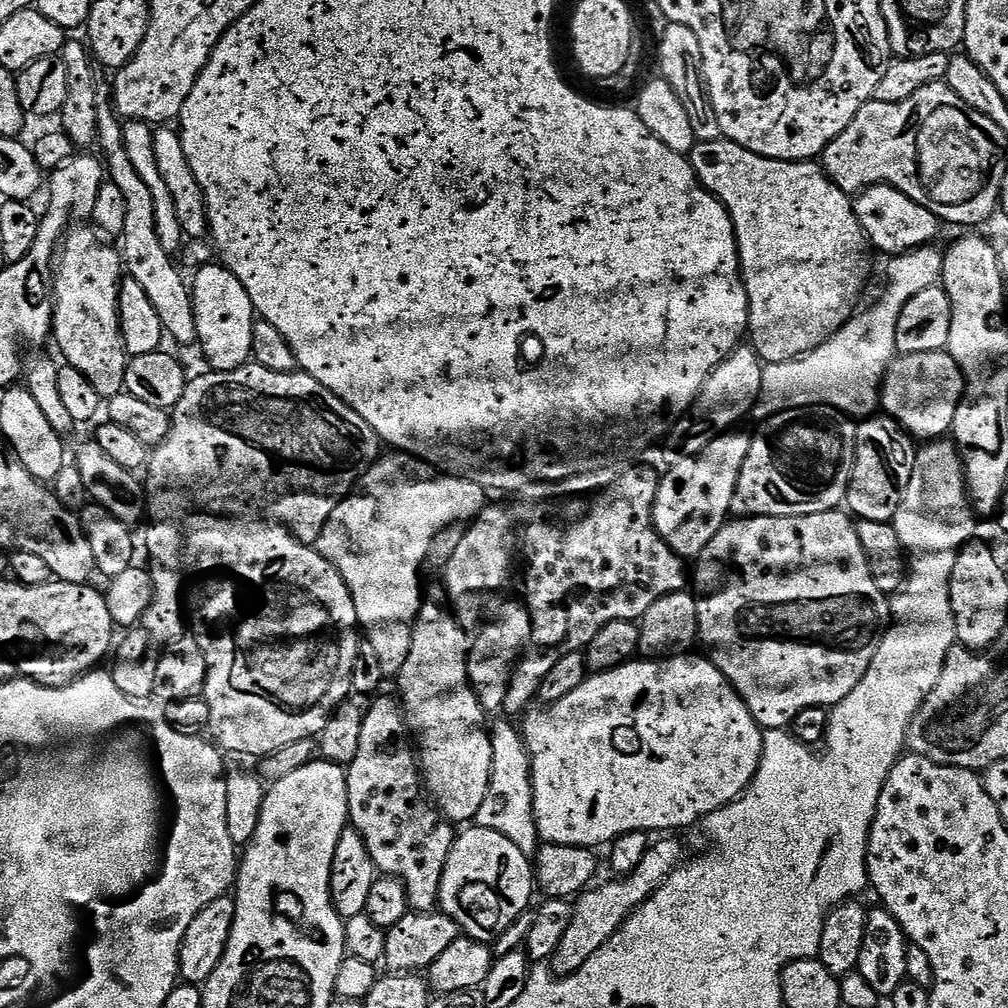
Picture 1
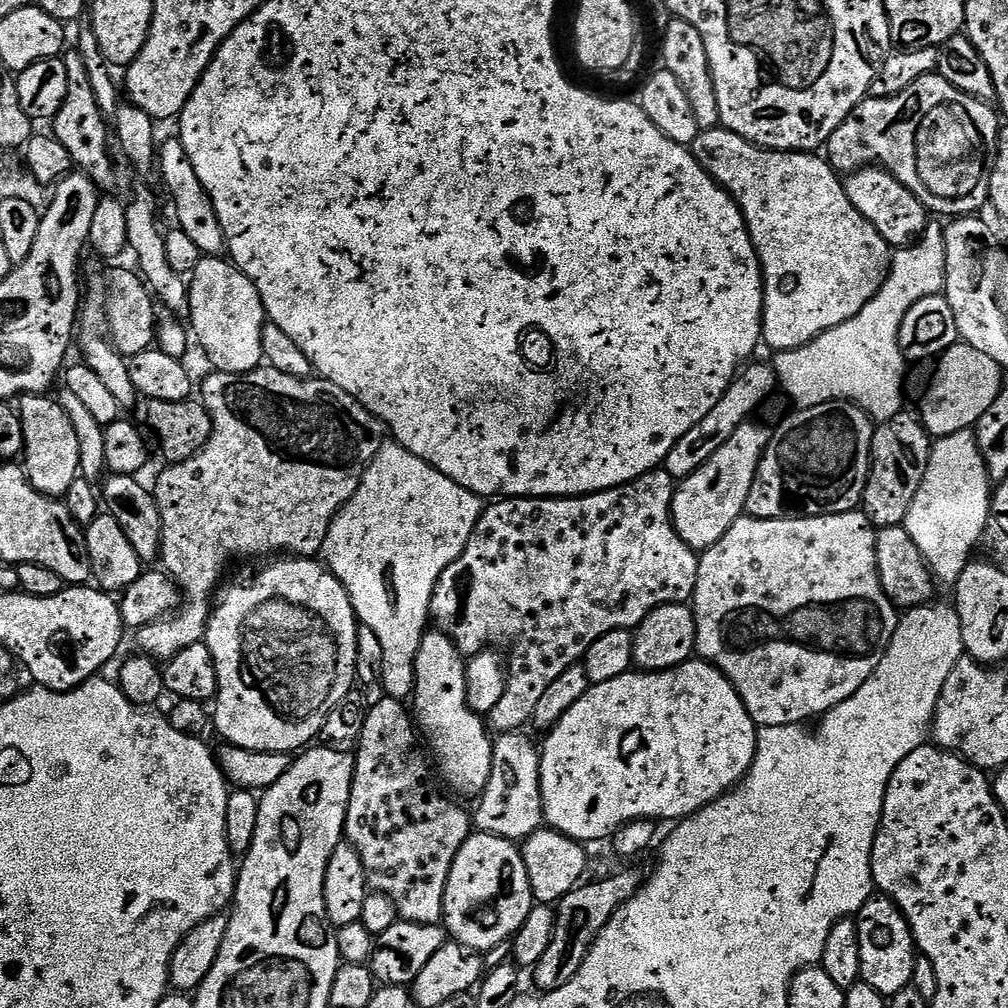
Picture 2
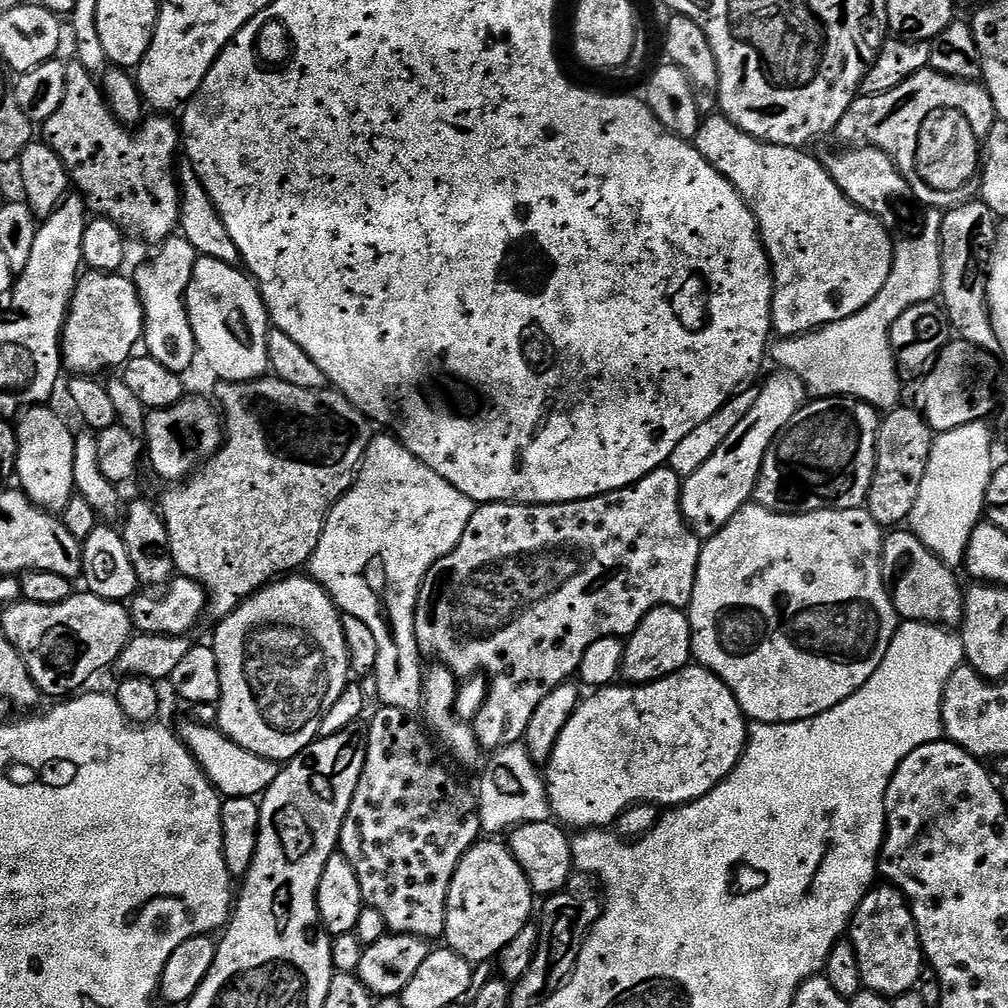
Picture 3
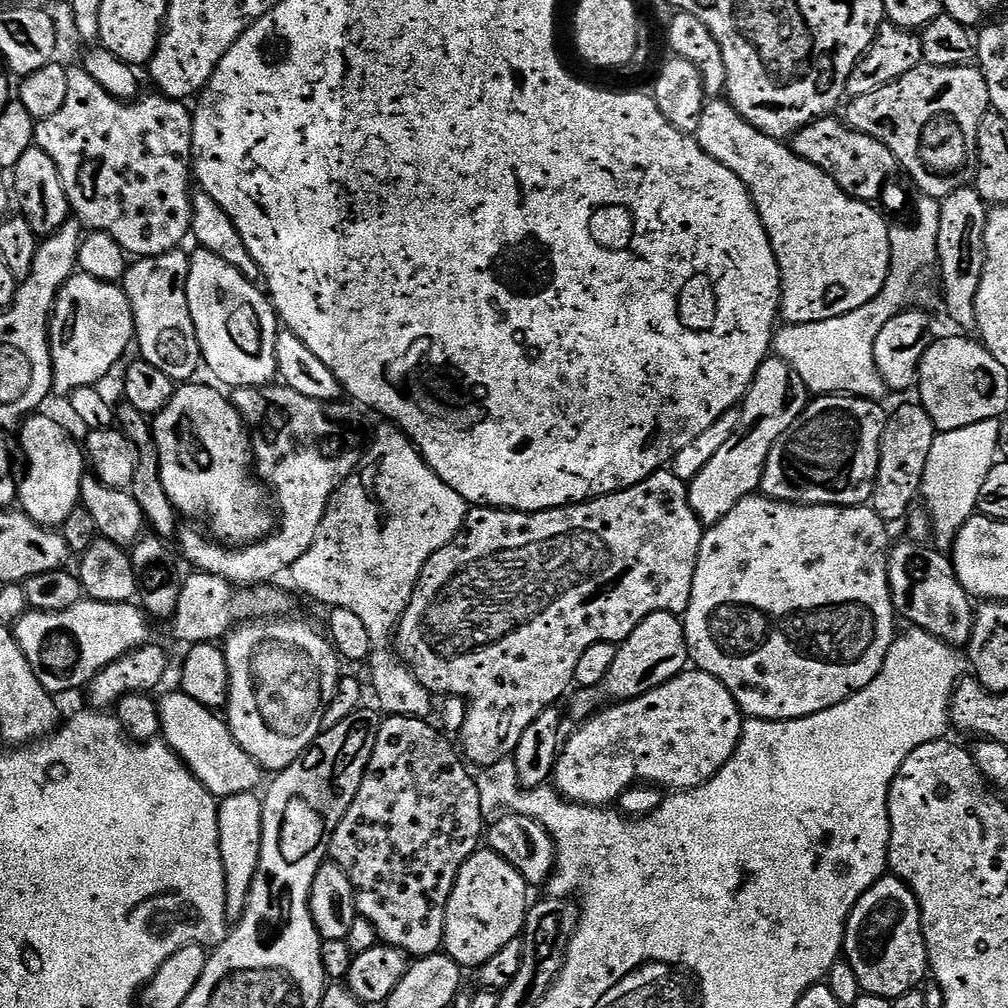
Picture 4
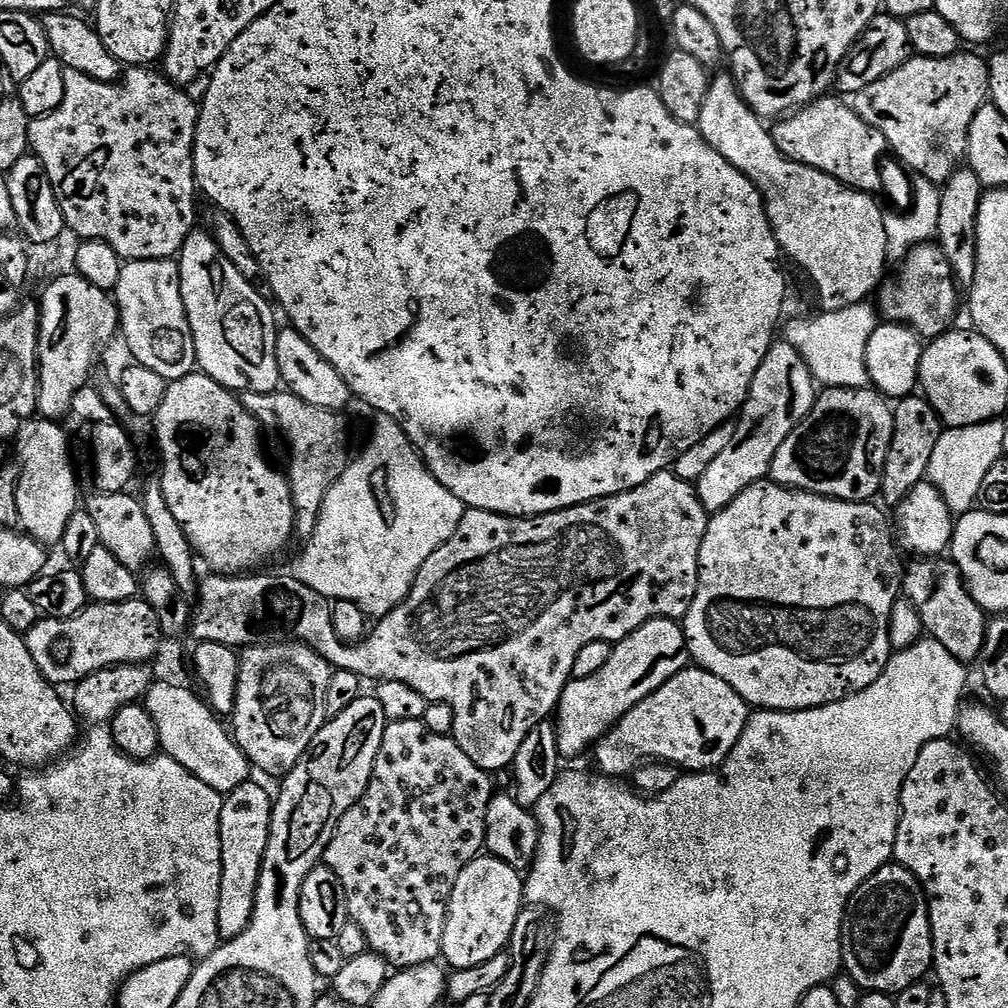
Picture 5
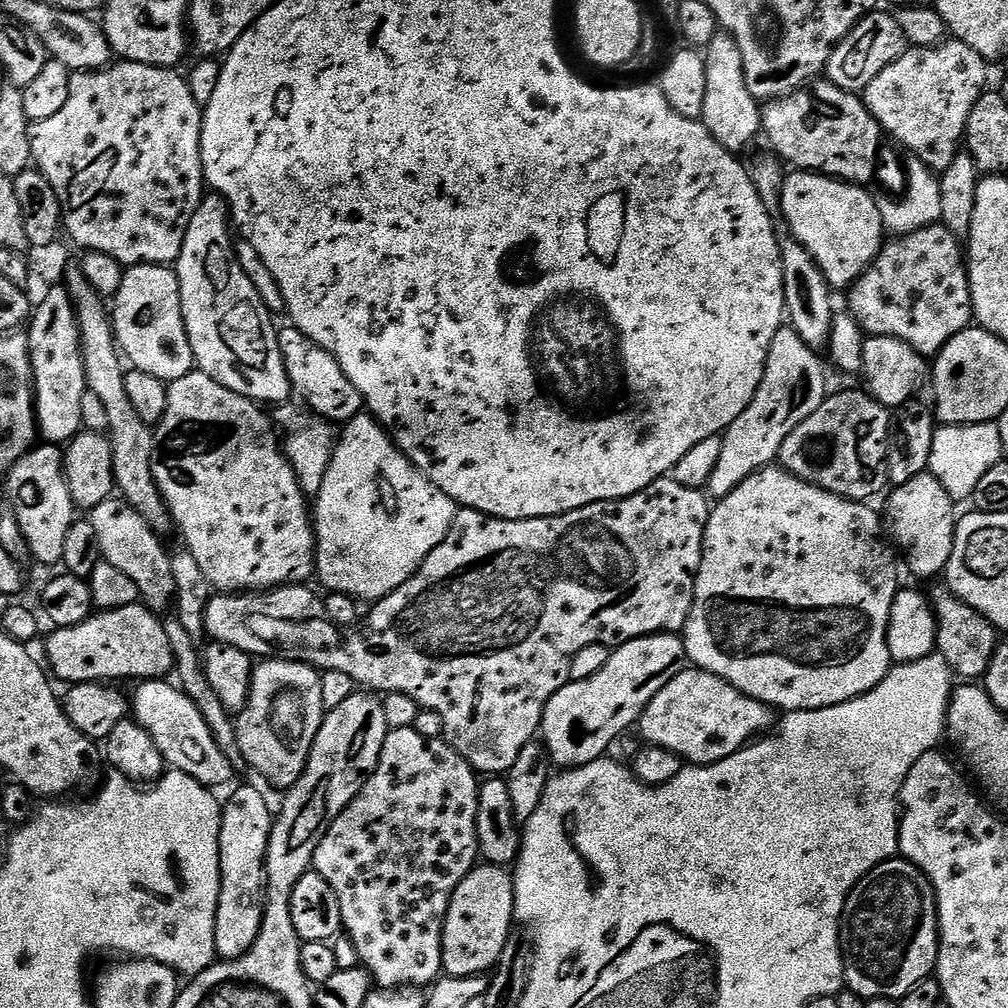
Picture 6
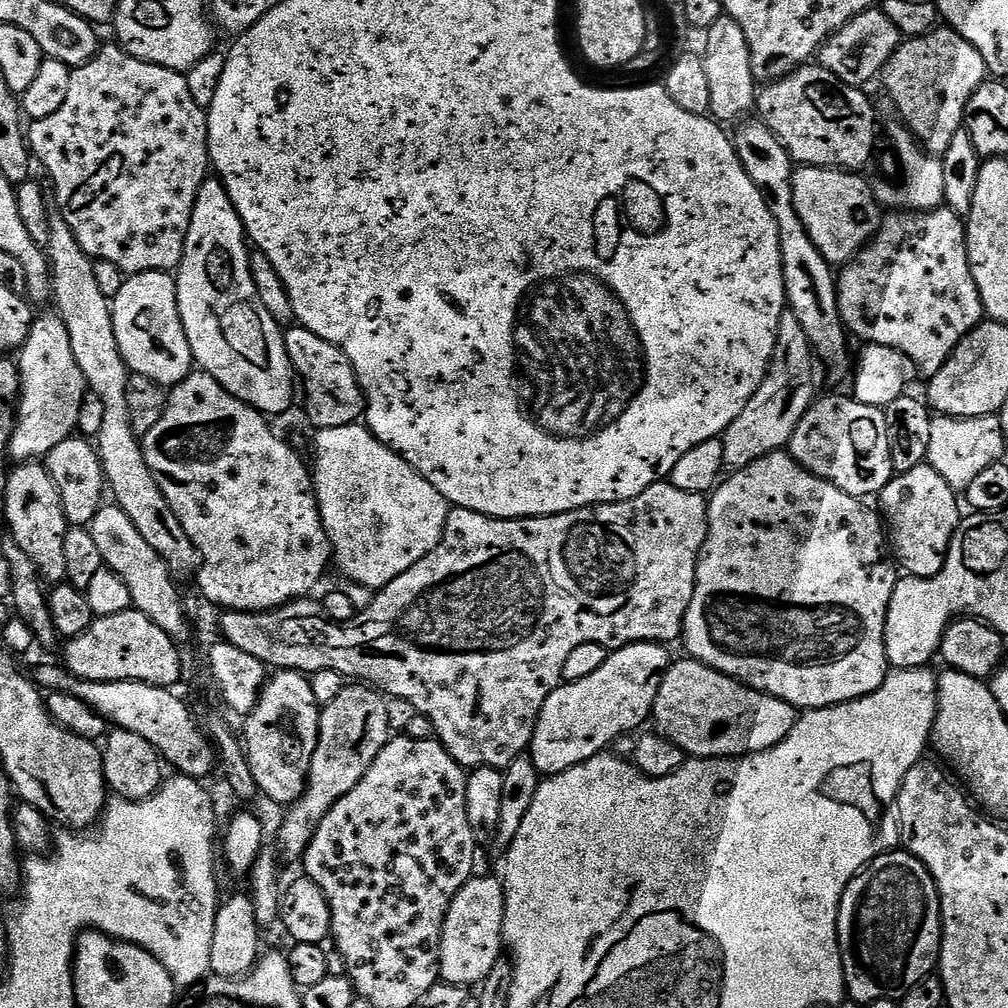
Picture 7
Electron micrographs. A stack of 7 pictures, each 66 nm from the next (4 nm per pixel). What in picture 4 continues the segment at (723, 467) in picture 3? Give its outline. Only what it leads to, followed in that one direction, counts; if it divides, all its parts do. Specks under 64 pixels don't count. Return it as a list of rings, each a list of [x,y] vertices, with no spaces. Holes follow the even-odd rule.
[[[769,358],[762,362],[747,396],[742,401],[738,430],[730,434],[726,446],[722,446],[722,450],[718,450],[718,454],[714,454],[714,458],[710,458],[710,462],[706,462],[706,466],[702,466],[699,474],[688,484],[690,506],[701,524],[705,526],[717,524],[722,518],[726,518],[726,514],[730,514],[730,510],[734,510],[734,506],[738,506],[738,502],[742,502],[742,498],[753,495],[759,489],[760,479],[764,477],[766,458],[770,458],[774,442],[778,442],[778,438],[782,438],[782,434],[786,434],[786,430],[794,426],[794,422],[809,403],[810,393],[802,378],[798,378],[798,370],[794,370],[786,361],[779,358]]]

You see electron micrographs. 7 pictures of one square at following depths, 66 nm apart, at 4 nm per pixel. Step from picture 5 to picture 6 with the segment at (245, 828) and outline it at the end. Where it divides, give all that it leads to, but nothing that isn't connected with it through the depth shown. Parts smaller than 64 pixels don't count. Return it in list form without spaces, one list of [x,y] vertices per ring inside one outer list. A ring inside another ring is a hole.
[[[240,788],[222,804],[220,813],[220,893],[214,922],[214,946],[220,960],[237,960],[246,954],[258,938],[264,921],[264,864],[268,861],[268,843],[274,823],[273,809],[268,809],[268,800],[256,788]]]

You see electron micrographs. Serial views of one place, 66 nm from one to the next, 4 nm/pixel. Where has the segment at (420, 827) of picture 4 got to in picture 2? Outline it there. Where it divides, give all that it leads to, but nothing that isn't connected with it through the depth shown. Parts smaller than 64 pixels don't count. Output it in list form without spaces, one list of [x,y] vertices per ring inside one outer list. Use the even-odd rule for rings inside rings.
[[[391,698],[383,699],[384,700],[378,701],[373,708],[371,705],[371,707],[367,709],[364,717],[364,725],[362,726],[362,734],[354,748],[356,769],[354,770],[354,778],[352,779],[350,802],[348,803],[346,818],[344,819],[344,836],[346,837],[347,843],[352,844],[354,850],[358,850],[358,858],[362,858],[362,866],[366,870],[369,889],[374,892],[386,894],[386,898],[390,898],[390,902],[394,902],[396,914],[399,919],[409,920],[415,924],[440,924],[444,918],[444,895],[446,894],[446,882],[450,878],[450,866],[454,866],[454,858],[458,858],[458,850],[462,850],[462,846],[466,843],[468,837],[473,835],[474,820],[470,812],[467,812],[462,805],[455,804],[455,802],[436,785],[436,780],[432,777],[432,770],[434,774],[433,765],[428,765],[428,760],[424,757],[423,750],[420,749],[422,740],[418,735],[417,725],[414,723],[409,709],[404,709],[405,705],[399,700]]]

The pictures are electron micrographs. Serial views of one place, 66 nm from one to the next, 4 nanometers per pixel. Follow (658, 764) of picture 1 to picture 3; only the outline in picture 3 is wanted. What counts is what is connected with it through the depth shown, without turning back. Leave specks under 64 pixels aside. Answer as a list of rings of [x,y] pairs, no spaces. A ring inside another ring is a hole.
[[[685,666],[680,671],[669,676],[663,676],[660,680],[655,680],[649,684],[616,682],[607,688],[593,691],[589,696],[592,696],[589,700],[588,697],[581,699],[580,705],[576,708],[576,713],[568,719],[562,734],[558,734],[558,742],[554,746],[552,757],[549,758],[546,765],[546,787],[551,811],[561,825],[572,830],[587,830],[615,825],[618,817],[635,804],[679,806],[694,802],[698,798],[710,794],[710,790],[714,790],[714,786],[718,786],[718,782],[722,782],[732,773],[734,766],[740,760],[740,755],[744,752],[744,745],[748,742],[749,721],[746,719],[743,710],[738,706],[732,691],[709,668]]]

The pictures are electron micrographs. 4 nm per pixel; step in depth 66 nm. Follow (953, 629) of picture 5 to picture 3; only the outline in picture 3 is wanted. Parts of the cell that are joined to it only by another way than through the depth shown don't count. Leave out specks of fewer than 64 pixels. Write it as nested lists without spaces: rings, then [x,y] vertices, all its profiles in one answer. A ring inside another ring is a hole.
[[[892,530],[885,535],[882,562],[884,579],[890,582],[892,605],[901,621],[921,620],[927,624],[960,626],[964,623],[965,589],[960,589],[949,565],[944,564],[911,530]]]

